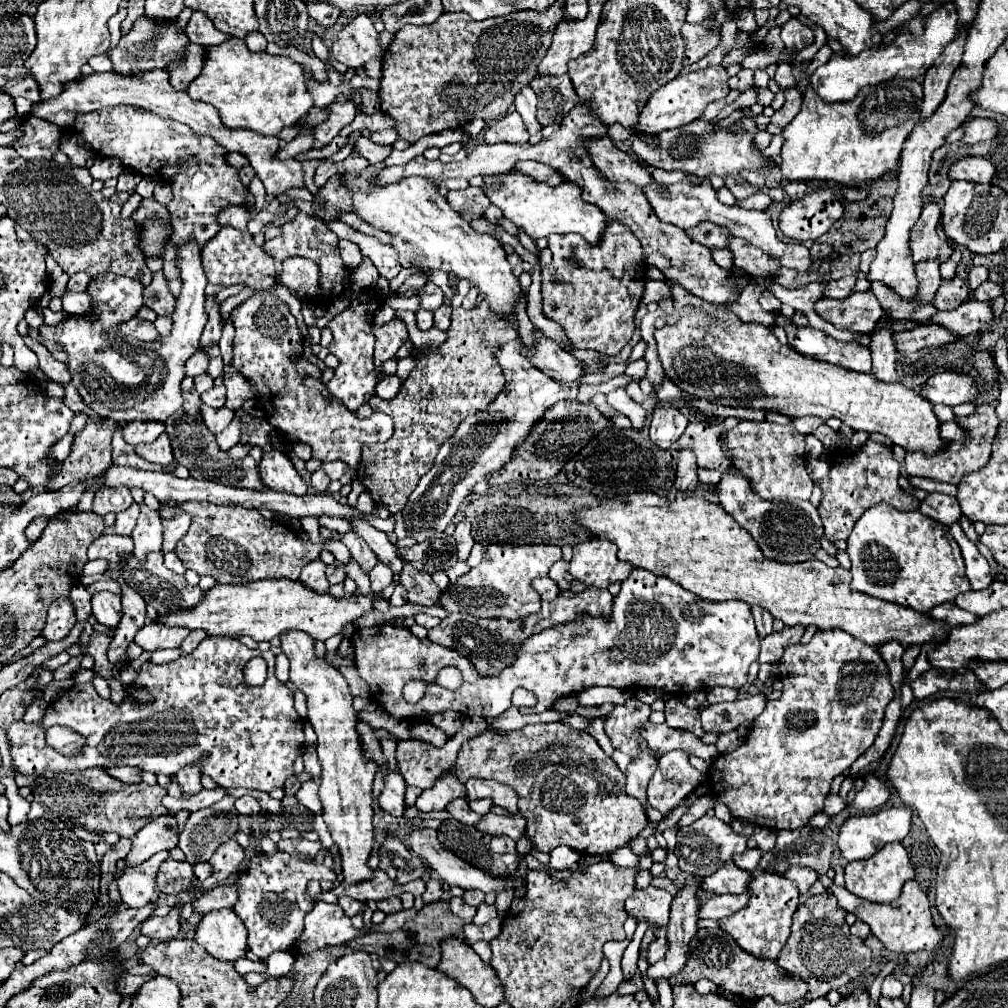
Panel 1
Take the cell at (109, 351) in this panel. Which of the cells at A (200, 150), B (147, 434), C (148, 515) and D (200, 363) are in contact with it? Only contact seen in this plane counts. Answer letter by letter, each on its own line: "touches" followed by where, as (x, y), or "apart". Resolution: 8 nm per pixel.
A: touches (188, 242)
B: touches (143, 421)
C: apart
D: touches (186, 360)

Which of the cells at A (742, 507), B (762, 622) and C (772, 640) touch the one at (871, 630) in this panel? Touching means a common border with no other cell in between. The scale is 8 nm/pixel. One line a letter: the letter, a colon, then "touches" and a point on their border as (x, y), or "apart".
A: touches (756, 542)
B: touches (763, 608)
C: touches (795, 625)

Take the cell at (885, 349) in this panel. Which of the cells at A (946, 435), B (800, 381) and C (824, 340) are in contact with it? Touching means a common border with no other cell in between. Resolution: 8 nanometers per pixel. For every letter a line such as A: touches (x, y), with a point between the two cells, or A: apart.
A: apart
B: touches (882, 381)
C: touches (871, 358)

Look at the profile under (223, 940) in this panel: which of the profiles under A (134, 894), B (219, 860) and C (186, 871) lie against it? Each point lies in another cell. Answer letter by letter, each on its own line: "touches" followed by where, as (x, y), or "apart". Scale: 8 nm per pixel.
A: apart
B: apart
C: apart

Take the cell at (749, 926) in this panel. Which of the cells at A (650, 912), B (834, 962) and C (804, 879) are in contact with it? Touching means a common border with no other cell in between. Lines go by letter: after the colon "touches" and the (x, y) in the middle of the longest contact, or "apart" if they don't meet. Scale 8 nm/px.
A: apart
B: touches (789, 933)
C: touches (793, 882)

